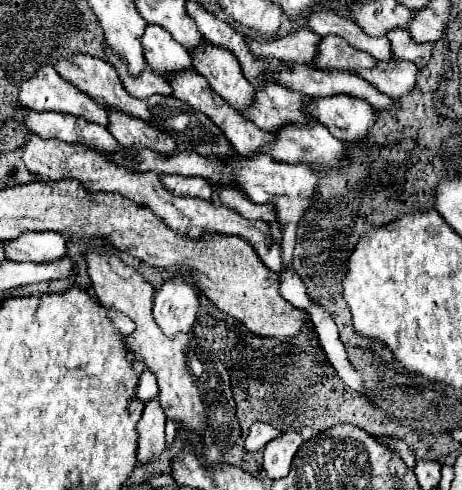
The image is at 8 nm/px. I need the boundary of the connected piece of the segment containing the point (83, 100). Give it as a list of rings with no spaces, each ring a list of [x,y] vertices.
[[[52,65],[40,67],[34,77],[26,80],[26,83],[22,83],[22,87],[20,87],[20,101],[26,107],[30,107],[32,111],[66,113],[66,115],[88,119],[90,123],[100,123],[102,127],[108,127],[108,123],[110,123],[108,121],[108,109],[104,105],[100,105],[98,101],[94,101],[92,97],[88,97],[86,93],[78,91],[78,87],[74,87],[66,79],[62,79]]]

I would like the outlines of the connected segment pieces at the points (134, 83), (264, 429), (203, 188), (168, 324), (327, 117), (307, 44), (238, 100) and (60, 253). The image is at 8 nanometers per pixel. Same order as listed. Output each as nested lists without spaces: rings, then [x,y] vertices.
[[[106,45],[106,53],[108,53],[108,61],[114,65],[116,73],[120,75],[120,79],[124,81],[124,87],[126,91],[130,91],[130,95],[134,97],[150,97],[150,95],[170,95],[172,89],[170,89],[170,83],[168,81],[162,81],[158,79],[150,67],[146,67],[146,71],[142,71],[142,75],[138,79],[126,75],[126,67],[122,67],[122,59],[118,59],[110,47]]]
[[[254,423],[254,425],[250,427],[250,433],[248,433],[248,437],[246,437],[244,447],[254,453],[254,451],[264,449],[264,447],[270,443],[270,439],[276,439],[276,437],[280,437],[280,435],[282,435],[282,433],[280,433],[276,427],[268,425],[268,423]]]
[[[162,175],[162,183],[166,191],[180,197],[200,197],[210,201],[212,187],[204,177],[184,177],[184,175]]]
[[[174,277],[166,281],[154,295],[154,321],[166,333],[174,337],[178,333],[188,333],[196,321],[198,313],[198,289],[186,277]]]
[[[332,95],[312,99],[308,115],[318,119],[340,141],[364,141],[374,127],[376,109],[350,95]]]
[[[304,27],[298,33],[292,33],[288,37],[274,39],[274,41],[254,41],[254,39],[246,39],[246,41],[248,41],[250,51],[258,59],[276,57],[282,61],[314,67],[314,59],[316,59],[318,43],[322,41],[322,35],[314,33],[312,29],[308,31],[308,27]]]
[[[210,43],[200,45],[192,53],[194,69],[208,79],[214,91],[236,111],[242,111],[254,103],[254,87],[242,75],[238,59],[230,55],[230,51],[222,47],[214,47]]]
[[[28,231],[6,245],[6,259],[50,263],[66,255],[66,239],[56,231]]]

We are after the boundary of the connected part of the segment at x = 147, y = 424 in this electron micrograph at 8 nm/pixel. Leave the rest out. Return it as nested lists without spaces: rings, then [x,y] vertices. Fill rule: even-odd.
[[[152,399],[146,403],[142,419],[136,425],[138,431],[138,465],[150,463],[152,459],[158,459],[164,451],[164,411],[158,403],[158,399]]]

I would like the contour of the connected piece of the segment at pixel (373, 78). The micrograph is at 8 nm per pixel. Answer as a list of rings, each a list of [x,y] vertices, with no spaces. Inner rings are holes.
[[[378,61],[374,69],[356,71],[362,79],[374,85],[378,91],[386,93],[392,99],[400,99],[416,87],[416,73],[418,69],[414,63],[402,61]]]

